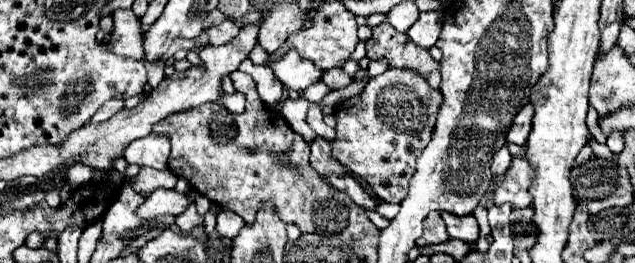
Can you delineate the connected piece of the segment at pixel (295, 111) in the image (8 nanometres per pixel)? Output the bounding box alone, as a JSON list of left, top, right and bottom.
[280,97,318,143]

